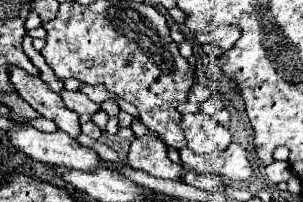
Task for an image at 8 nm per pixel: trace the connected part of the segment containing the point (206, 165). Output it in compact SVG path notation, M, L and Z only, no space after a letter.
M230 144L222 152L214 154L192 154L188 148L180 150L180 158L186 168L194 170L196 174L216 174L228 180L248 180L252 178L252 166L246 156L246 150L240 144Z

